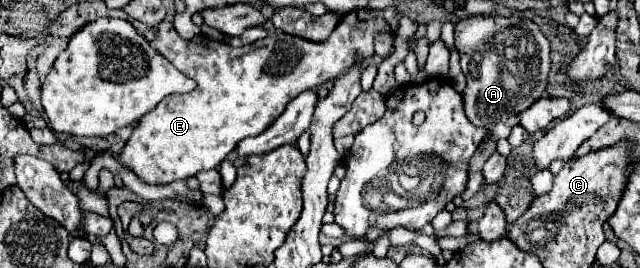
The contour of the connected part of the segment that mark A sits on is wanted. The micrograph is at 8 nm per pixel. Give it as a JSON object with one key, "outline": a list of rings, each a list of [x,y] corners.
{"outline":[[[470,16],[456,24],[456,48],[460,50],[460,64],[466,76],[468,88],[464,90],[464,108],[472,124],[490,130],[492,140],[508,138],[510,128],[518,124],[516,114],[532,106],[544,96],[550,72],[550,42],[538,24],[530,18],[520,16]]]}

